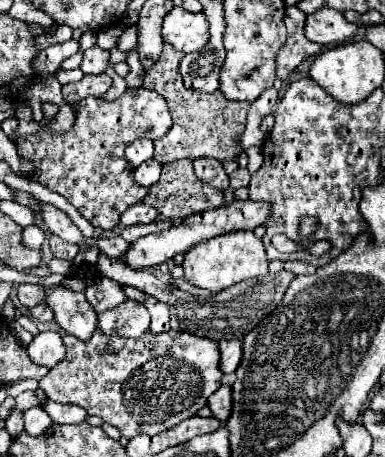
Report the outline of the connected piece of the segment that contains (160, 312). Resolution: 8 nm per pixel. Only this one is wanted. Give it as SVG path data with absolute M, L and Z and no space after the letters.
M125 287L125 293L129 299L135 299L135 301L141 301L149 313L151 313L151 333L163 333L163 331L169 331L169 307L161 301L157 301L155 297L135 289L135 287Z

